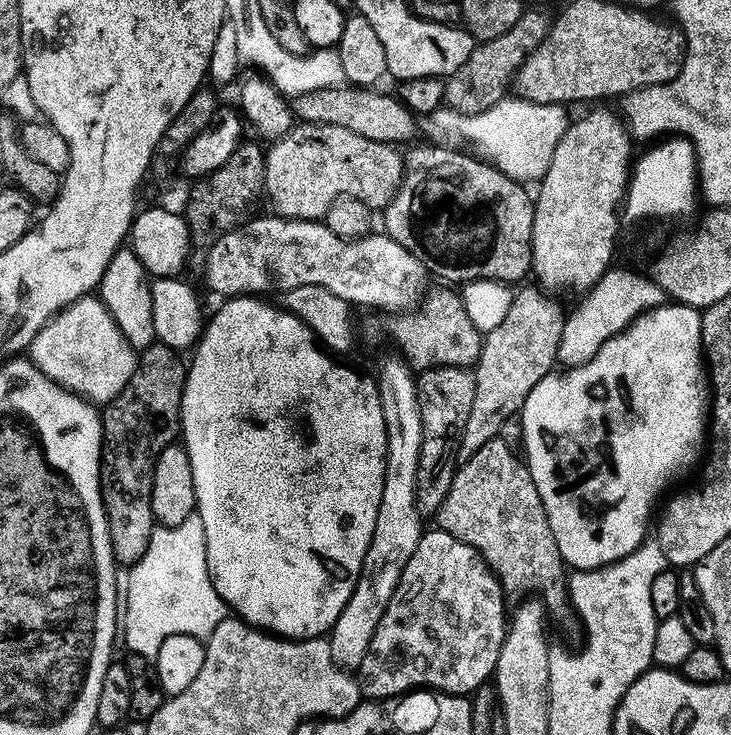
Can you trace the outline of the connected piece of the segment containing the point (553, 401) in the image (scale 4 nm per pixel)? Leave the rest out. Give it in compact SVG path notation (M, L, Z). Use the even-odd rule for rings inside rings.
M675 302L642 313L628 328L606 341L594 358L584 365L560 370L560 373L556 370L549 372L542 378L542 382L538 382L538 386L534 386L534 390L530 390L523 408L520 409L518 421L520 420L520 432L524 435L523 455L534 478L534 486L538 486L538 494L544 503L554 542L558 542L558 550L569 569L601 568L639 548L645 543L647 536L644 535L647 532L649 535L650 521L653 519L652 507L655 506L656 499L671 486L672 480L678 479L696 459L701 459L706 448L706 425L710 420L710 376L706 371L705 357L702 355L700 317L701 313L697 309Z

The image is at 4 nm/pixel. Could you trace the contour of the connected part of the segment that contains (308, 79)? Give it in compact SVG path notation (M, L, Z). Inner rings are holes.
M255 11L248 12L245 16L235 17L236 31L241 37L252 43L252 52L256 55L256 64L261 73L272 81L272 85L279 90L285 98L295 98L320 90L322 88L335 88L345 83L340 53L336 48L317 48L309 50L306 55L290 54L290 50L282 50L274 34L270 34L270 26Z

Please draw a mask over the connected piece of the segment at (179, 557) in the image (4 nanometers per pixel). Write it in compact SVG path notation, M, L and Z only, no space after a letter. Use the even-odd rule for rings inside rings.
M192 515L186 518L186 522L173 528L153 527L146 554L142 554L142 558L137 564L131 565L127 572L130 578L130 590L127 591L122 636L124 632L124 644L134 655L140 656L136 658L154 658L158 655L162 642L171 635L192 635L198 640L207 641L214 626L218 626L218 622L224 620L226 605L218 594L212 575L208 572L206 538L199 515Z

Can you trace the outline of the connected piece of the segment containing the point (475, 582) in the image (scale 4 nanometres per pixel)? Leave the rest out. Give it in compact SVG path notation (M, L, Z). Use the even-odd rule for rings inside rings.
M439 530L425 531L421 535L420 544L414 550L414 554L410 554L410 562L406 562L406 566L400 575L402 594L404 592L408 594L412 584L424 584L420 588L420 596L418 596L418 600L422 598L422 604L430 604L430 594L428 592L432 592L434 588L444 590L444 594L436 594L436 596L442 596L442 600L444 600L444 616L442 616L442 612L436 616L442 622L438 626L440 626L444 638L454 638L454 642L458 642L458 644L462 640L462 660L454 660L454 674L450 674L450 676L446 674L446 684L464 686L464 688L460 688L460 696L468 696L476 689L481 688L489 677L495 673L498 654L502 650L502 642L506 631L506 608L504 612L506 593L504 589L500 587L499 580L496 579L492 569L489 568L488 563L481 558L478 552L470 545L454 538L449 532ZM446 610L448 612L454 610L456 614L446 616Z

